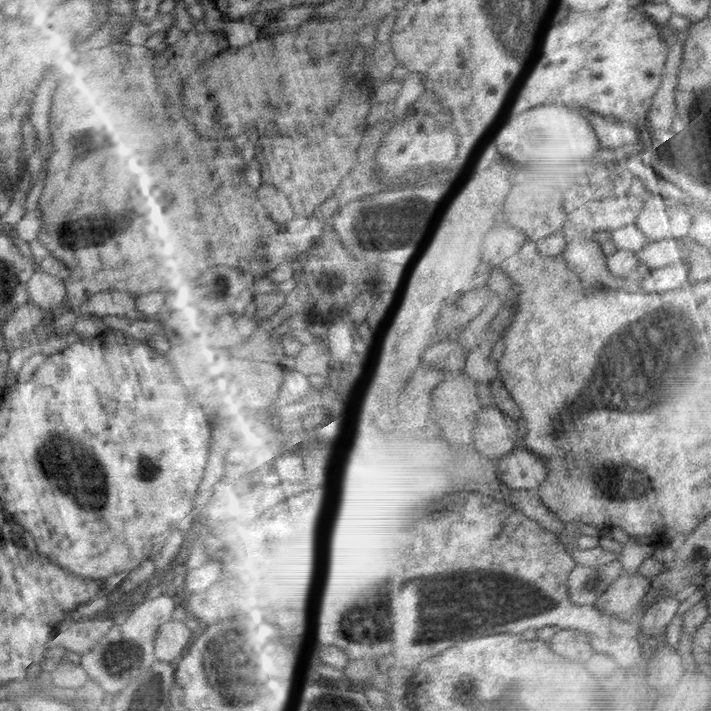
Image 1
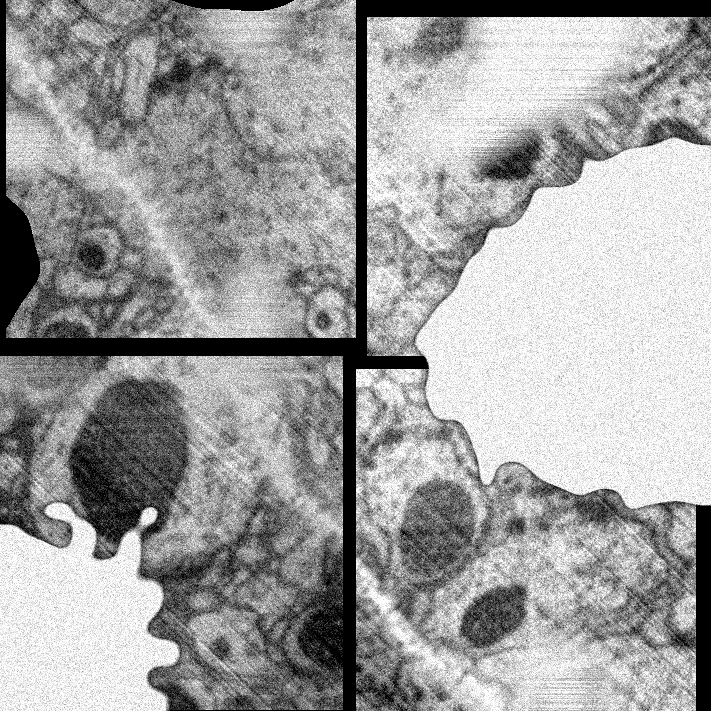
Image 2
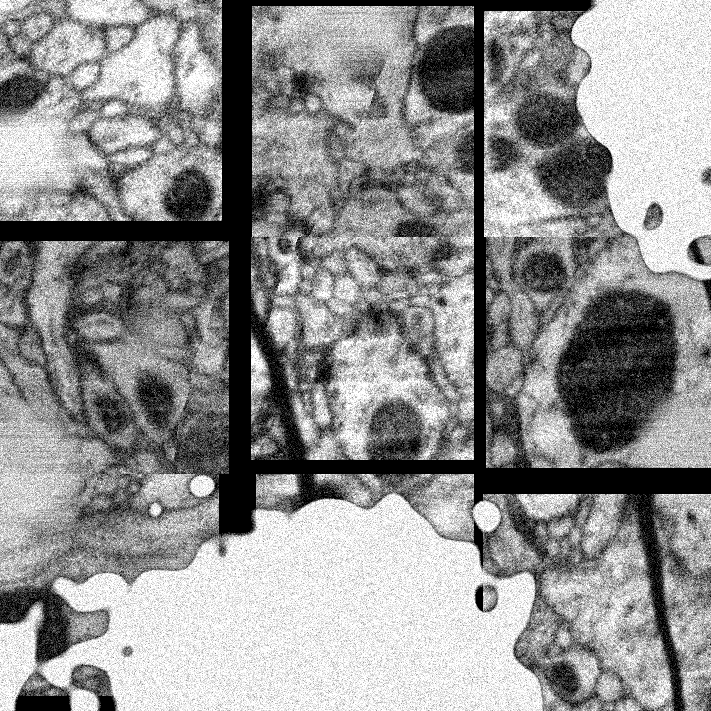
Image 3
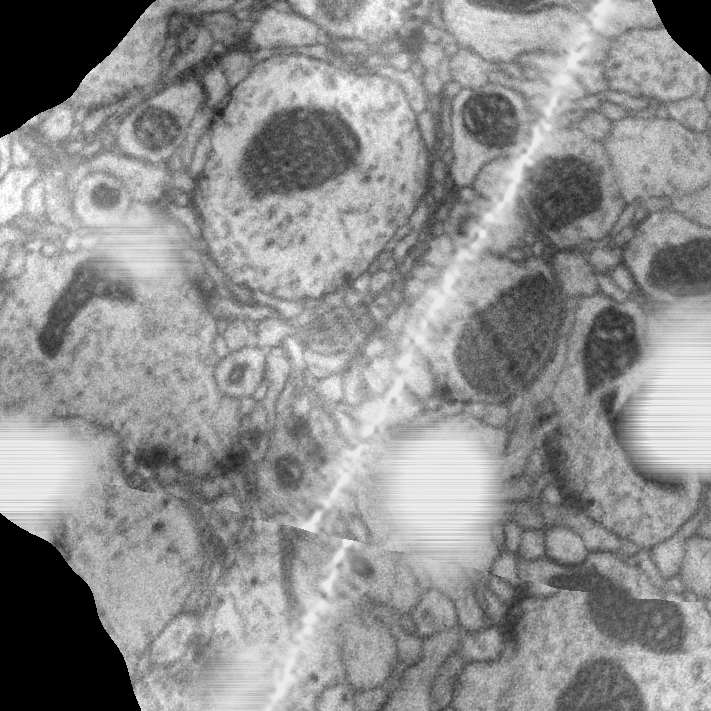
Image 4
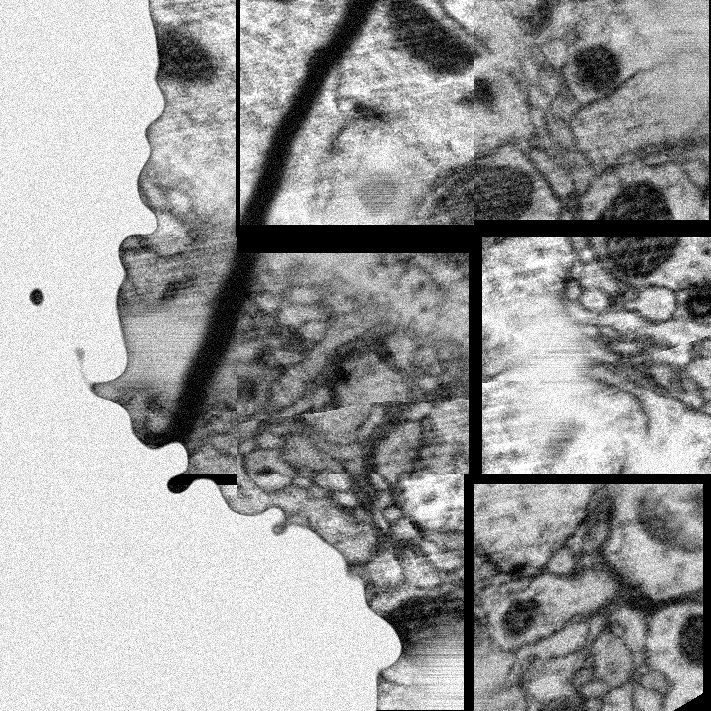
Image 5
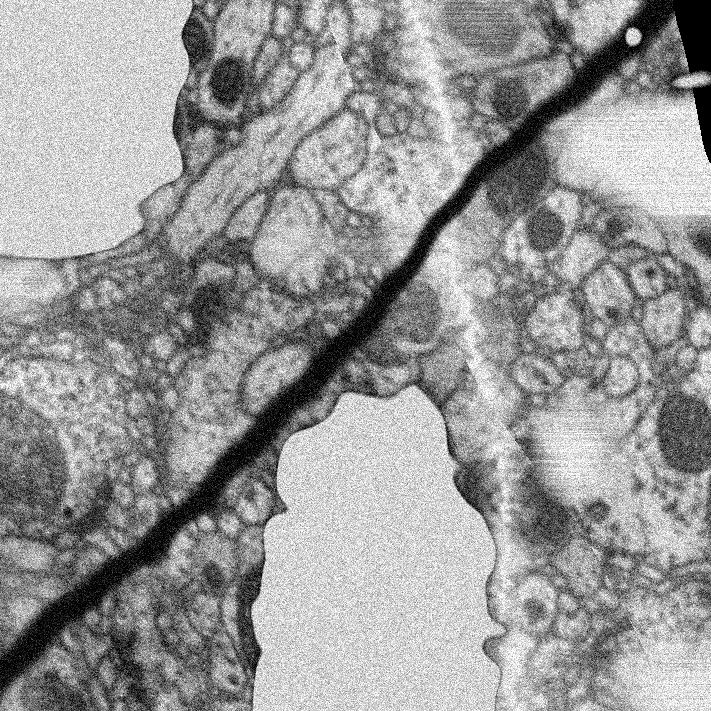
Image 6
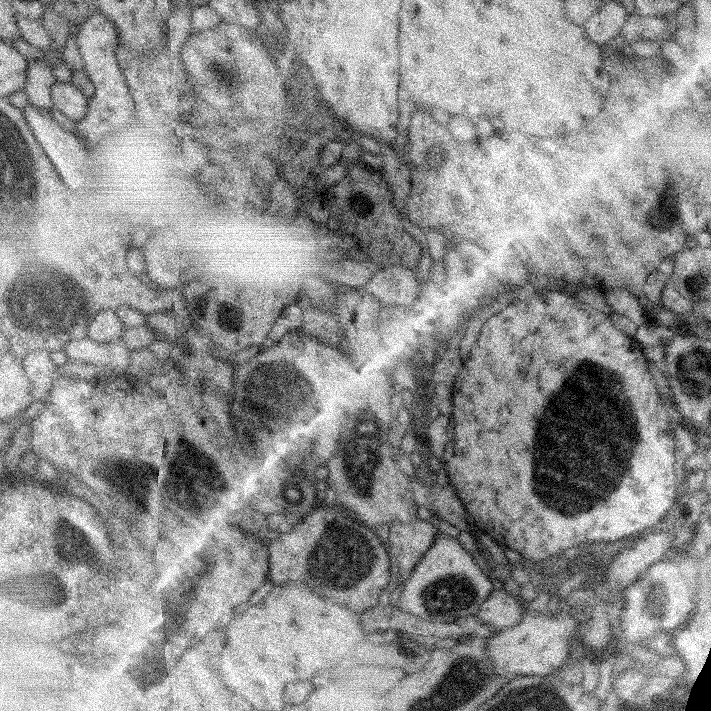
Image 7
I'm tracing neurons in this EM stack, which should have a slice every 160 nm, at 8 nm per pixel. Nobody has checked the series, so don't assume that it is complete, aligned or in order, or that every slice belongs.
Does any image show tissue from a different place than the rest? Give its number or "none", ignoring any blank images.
6

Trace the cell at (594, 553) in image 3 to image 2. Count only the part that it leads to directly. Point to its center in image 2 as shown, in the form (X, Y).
(140, 55)

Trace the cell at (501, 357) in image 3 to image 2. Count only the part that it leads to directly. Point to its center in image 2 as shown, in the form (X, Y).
(7, 465)

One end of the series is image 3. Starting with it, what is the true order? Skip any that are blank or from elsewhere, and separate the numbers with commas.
3, 2, 7, 4, 1, 5

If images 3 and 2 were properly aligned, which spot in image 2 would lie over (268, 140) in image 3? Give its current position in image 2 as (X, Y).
(307, 208)

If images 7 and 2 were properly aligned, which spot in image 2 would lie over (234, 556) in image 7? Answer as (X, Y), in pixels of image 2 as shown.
(436, 681)

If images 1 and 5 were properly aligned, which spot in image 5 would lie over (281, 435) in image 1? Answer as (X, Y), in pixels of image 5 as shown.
(410, 350)

